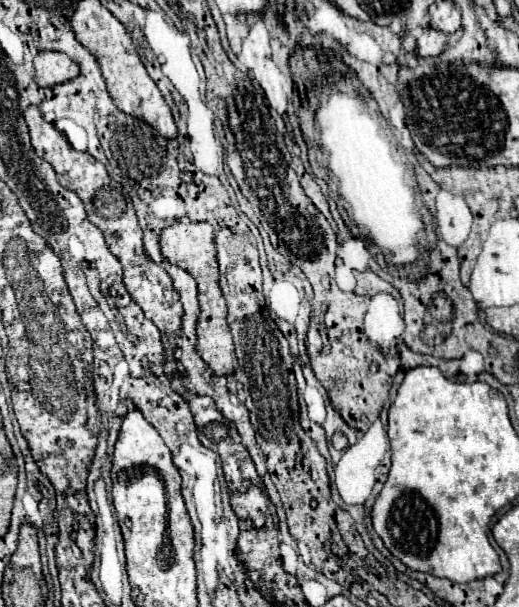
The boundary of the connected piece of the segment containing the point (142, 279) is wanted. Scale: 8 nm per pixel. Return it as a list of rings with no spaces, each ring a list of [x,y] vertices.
[[[28,106],[24,110],[24,118],[26,118],[26,124],[30,128],[30,138],[32,138],[32,146],[34,146],[36,154],[40,154],[44,160],[48,160],[54,166],[54,170],[58,174],[58,182],[64,188],[78,194],[78,198],[86,206],[90,222],[94,222],[94,226],[98,226],[104,232],[104,238],[106,238],[106,244],[108,244],[110,252],[120,260],[120,264],[124,268],[124,284],[126,284],[128,292],[138,302],[138,306],[144,310],[146,318],[150,318],[162,334],[162,342],[164,342],[164,348],[166,348],[166,372],[168,372],[170,380],[174,382],[174,390],[186,390],[180,384],[180,378],[176,378],[178,376],[176,368],[174,368],[176,358],[172,356],[178,332],[182,328],[184,310],[182,310],[178,292],[174,290],[172,280],[166,274],[166,270],[162,266],[154,264],[144,252],[142,228],[138,224],[138,216],[132,208],[130,198],[124,196],[122,184],[118,184],[116,180],[112,180],[108,176],[106,166],[100,160],[96,160],[88,152],[74,150],[70,146],[70,142],[66,140],[66,136],[60,130],[56,130],[56,126],[52,122],[46,122],[36,106]]]

